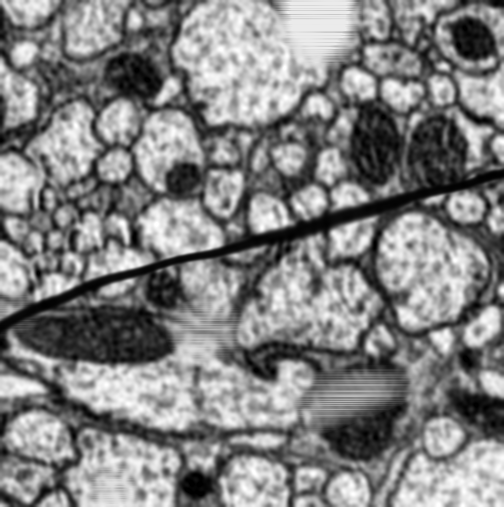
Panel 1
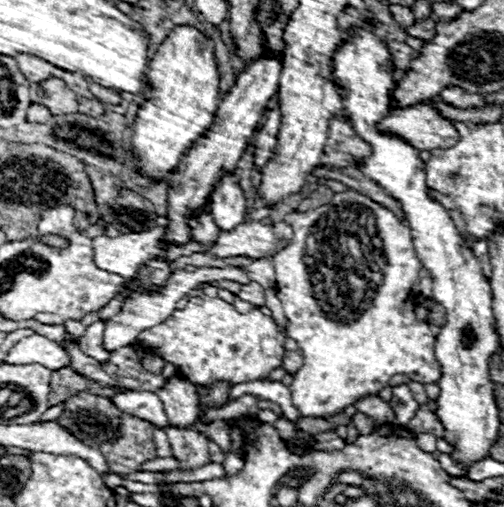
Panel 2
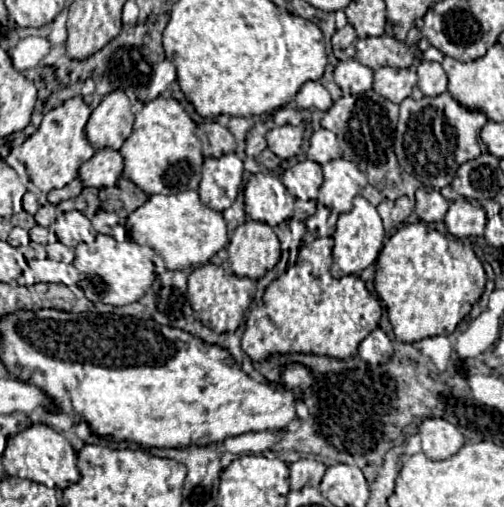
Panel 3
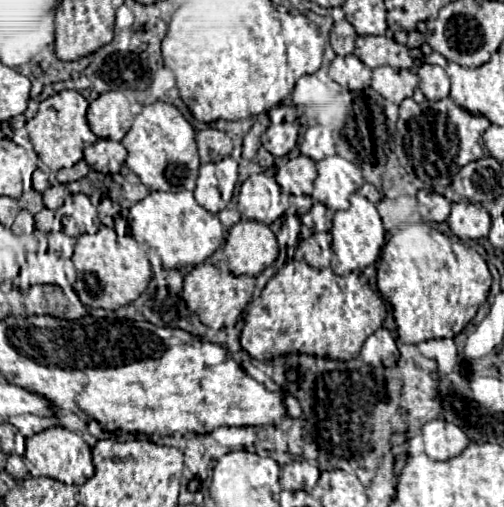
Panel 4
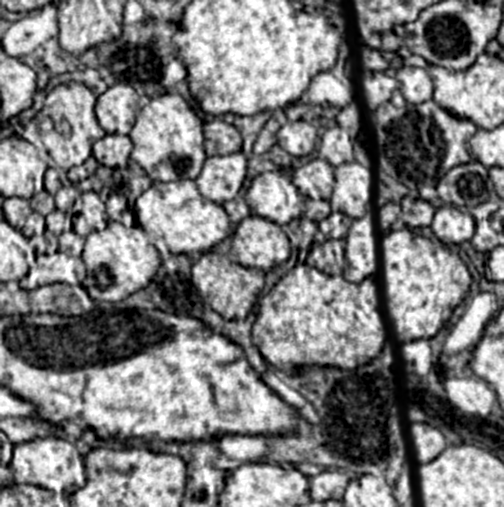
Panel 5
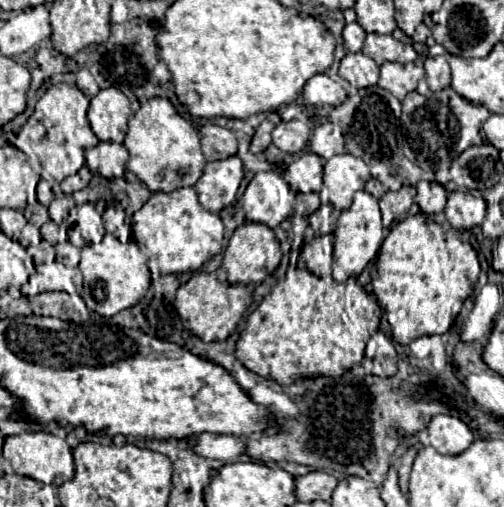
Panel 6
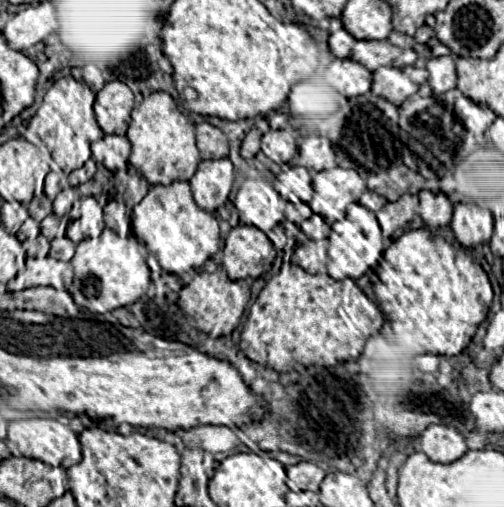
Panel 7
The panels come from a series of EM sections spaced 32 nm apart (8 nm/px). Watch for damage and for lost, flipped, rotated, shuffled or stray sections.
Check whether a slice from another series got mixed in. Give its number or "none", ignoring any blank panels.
2

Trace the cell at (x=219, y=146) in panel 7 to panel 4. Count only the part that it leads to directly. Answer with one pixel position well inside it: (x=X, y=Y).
(x=214, y=146)

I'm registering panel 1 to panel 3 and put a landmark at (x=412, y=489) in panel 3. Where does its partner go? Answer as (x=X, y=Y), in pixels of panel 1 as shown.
(x=414, y=489)

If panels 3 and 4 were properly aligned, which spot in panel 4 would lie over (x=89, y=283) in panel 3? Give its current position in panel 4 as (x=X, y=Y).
(x=84, y=284)

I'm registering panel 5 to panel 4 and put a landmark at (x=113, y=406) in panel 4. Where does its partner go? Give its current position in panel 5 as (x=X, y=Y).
(x=111, y=410)

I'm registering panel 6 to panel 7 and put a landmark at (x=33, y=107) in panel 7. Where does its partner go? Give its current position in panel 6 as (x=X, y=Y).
(x=23, y=114)

